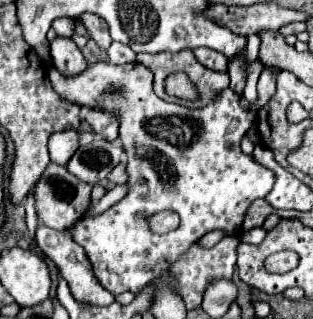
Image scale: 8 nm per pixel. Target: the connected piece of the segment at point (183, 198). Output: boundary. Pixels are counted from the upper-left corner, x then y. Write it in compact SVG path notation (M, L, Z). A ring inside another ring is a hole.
M95 62L95 64L89 64L89 66L85 68L85 72L79 72L79 74L73 74L73 76L63 76L55 66L51 66L51 68L49 68L49 80L51 80L51 84L53 84L53 90L55 90L59 96L63 96L63 98L67 98L67 100L71 100L71 102L75 102L75 104L81 104L81 106L85 106L85 108L105 108L105 110L111 110L111 112L117 114L117 118L119 118L119 122L121 122L121 126L119 126L119 138L123 140L123 148L125 148L125 152L127 152L127 172L129 172L129 182L127 182L127 184L129 184L129 194L127 194L121 202L117 202L113 208L109 208L107 212L103 212L103 214L99 214L99 216L95 216L95 218L89 216L89 218L81 220L75 228L69 230L71 236L73 236L73 240L75 240L79 246L85 248L87 258L89 258L91 264L93 264L93 270L95 270L97 280L99 280L101 286L107 288L113 296L117 296L117 294L121 294L121 292L127 292L127 290L133 292L133 294L139 294L147 284L155 282L155 280L157 280L181 254L185 254L187 248L189 248L195 240L199 240L203 234L207 234L207 232L211 232L211 230L217 230L217 228L227 230L227 234L235 234L235 232L241 228L241 222L243 222L243 216L245 216L245 210L249 208L249 204L251 204L253 200L257 200L257 198L265 198L265 196L271 192L273 184L275 184L275 172L269 170L269 168L265 168L265 166L261 166L261 164L257 164L257 160L253 160L253 156L247 156L247 154L243 154L243 150L241 150L241 138L245 136L245 132L247 132L249 128L255 126L255 114L253 114L253 112L249 114L249 110L245 110L245 108L241 106L241 96L239 96L237 92L233 92L231 88L223 90L223 92L219 94L219 98L217 98L215 102L211 102L209 106L195 108L195 110L191 108L191 110L189 110L189 108L185 108L185 106L169 104L169 102L157 98L155 92L153 92L153 74L149 72L149 68L145 68L143 64L137 64L137 62L133 62L133 64L123 64L123 66L115 66L115 64L109 64L109 62ZM161 210L173 210L173 212L177 212L179 218L181 218L179 228L173 230L173 232L169 232L169 234L163 234L163 236L153 234L153 232L149 230L149 224L147 224L147 218L149 218L151 214L155 214L155 212L161 212Z

